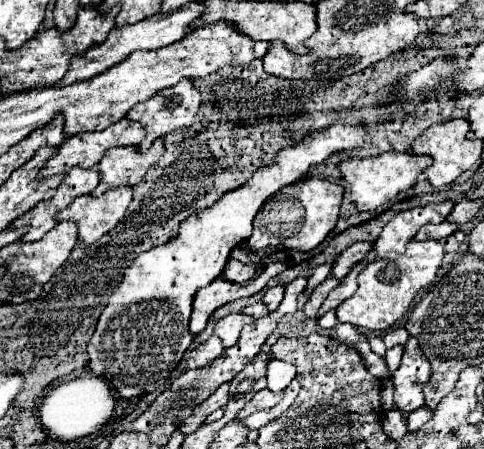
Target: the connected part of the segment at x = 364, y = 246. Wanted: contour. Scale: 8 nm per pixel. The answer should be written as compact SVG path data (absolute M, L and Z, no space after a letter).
M361 241L361 243L353 243L351 247L347 247L337 259L335 259L335 267L333 267L333 275L337 279L343 279L349 275L349 271L363 261L369 253L373 251L373 241Z

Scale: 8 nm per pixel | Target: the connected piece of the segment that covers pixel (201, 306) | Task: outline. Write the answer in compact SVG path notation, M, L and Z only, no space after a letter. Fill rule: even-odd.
M273 263L273 265L265 267L261 277L251 281L251 283L237 285L237 283L229 283L229 281L223 281L223 279L215 279L207 287L199 289L197 295L195 295L195 301L193 301L193 313L191 313L191 321L189 321L189 331L193 335L201 333L205 329L205 325L207 325L207 319L211 317L211 313L215 309L219 309L221 305L231 303L235 299L255 295L257 291L261 291L267 285L269 279L273 279L275 275L279 275L285 269L287 269L287 265Z

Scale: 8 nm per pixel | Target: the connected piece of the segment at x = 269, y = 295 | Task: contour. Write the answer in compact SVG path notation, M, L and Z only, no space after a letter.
M277 285L277 287L273 287L273 289L267 289L267 293L265 293L265 297L263 297L263 303L267 305L269 311L275 311L275 309L279 307L281 299L283 299L283 285Z

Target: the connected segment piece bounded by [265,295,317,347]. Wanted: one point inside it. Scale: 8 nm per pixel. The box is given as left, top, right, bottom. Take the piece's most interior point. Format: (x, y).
(297, 325)

